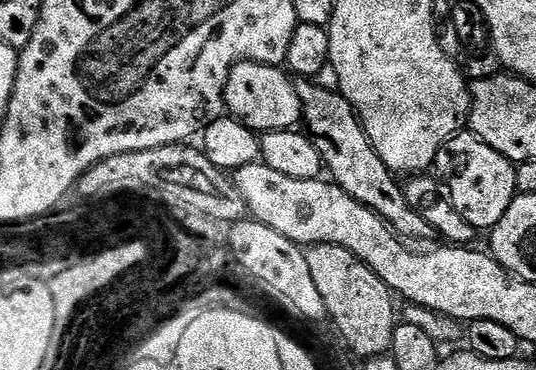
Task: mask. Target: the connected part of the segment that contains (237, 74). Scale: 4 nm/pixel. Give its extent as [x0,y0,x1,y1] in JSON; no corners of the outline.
[224,61,302,131]

